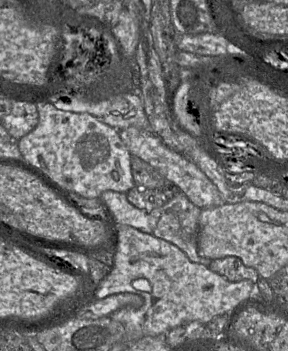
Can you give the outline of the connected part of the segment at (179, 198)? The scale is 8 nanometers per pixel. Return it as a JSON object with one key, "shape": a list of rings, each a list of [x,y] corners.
{"shape":[[[181,191],[161,208],[161,216],[152,234],[182,250],[190,261],[209,266],[211,259],[198,254],[201,209]]]}

